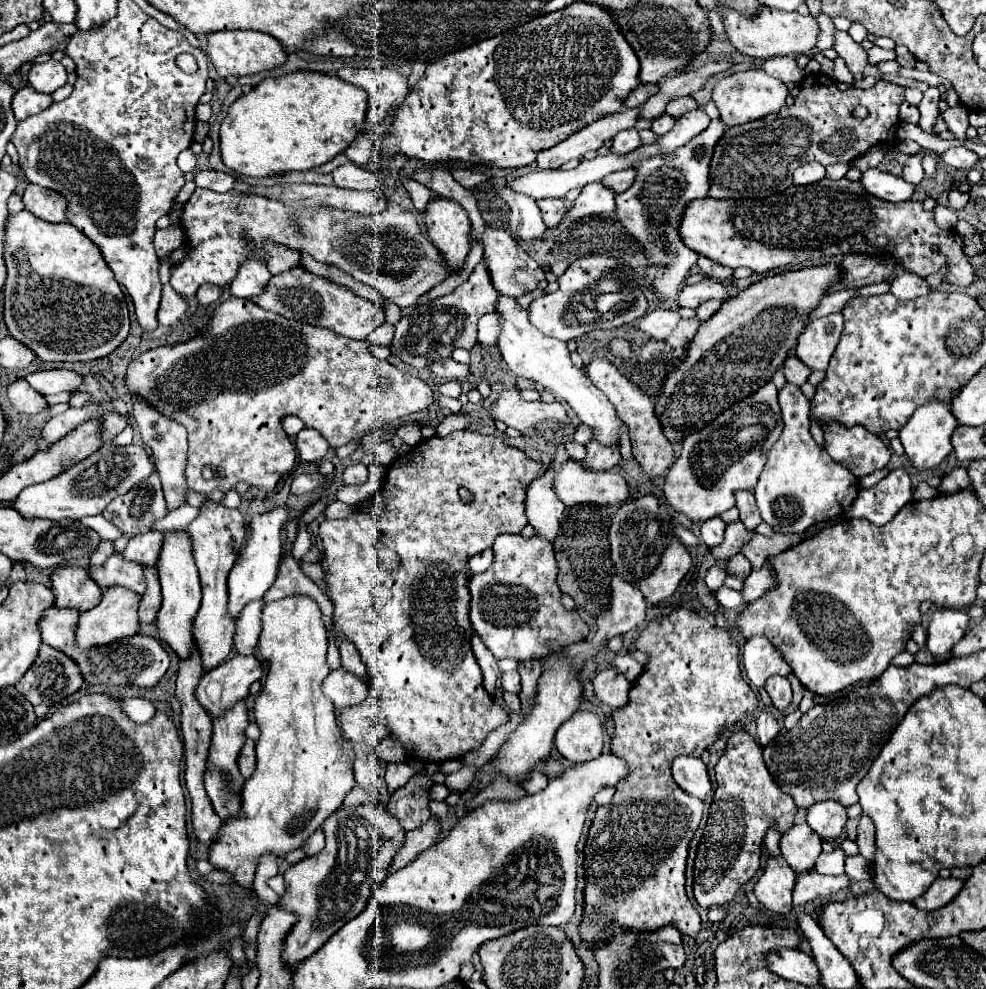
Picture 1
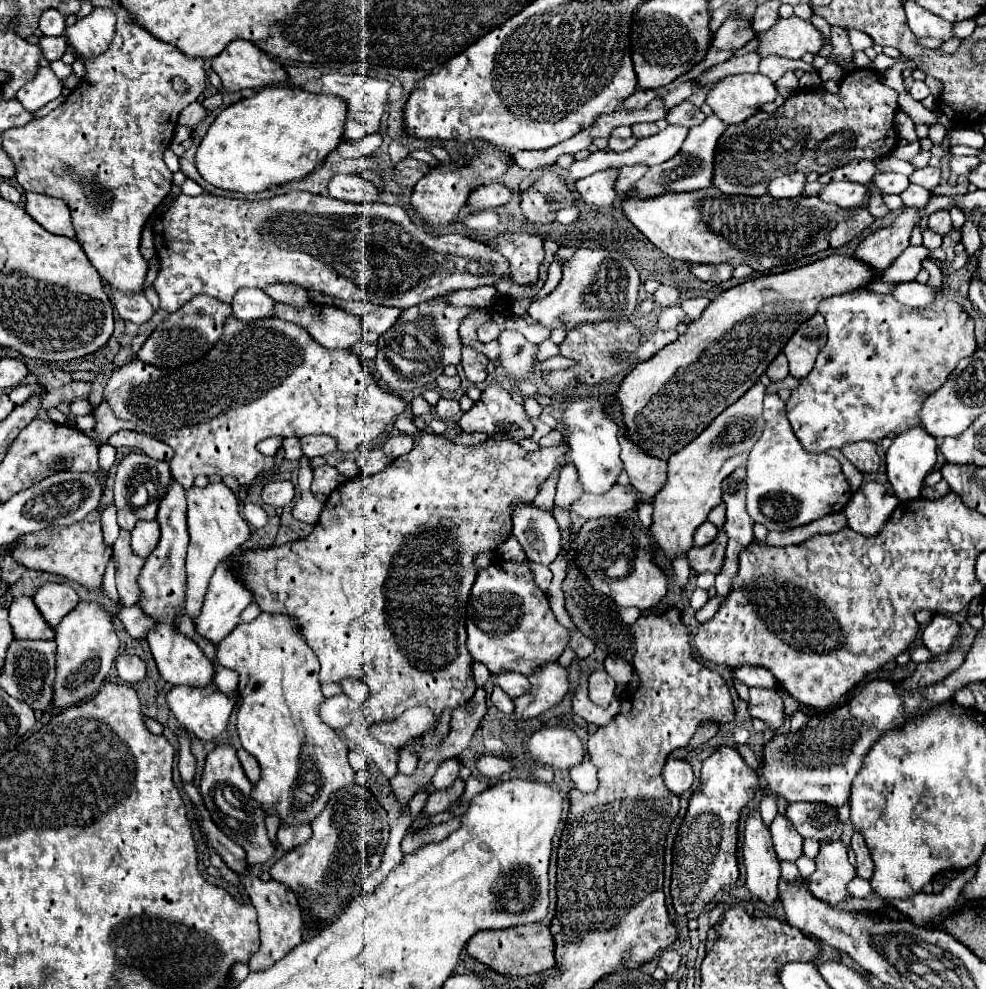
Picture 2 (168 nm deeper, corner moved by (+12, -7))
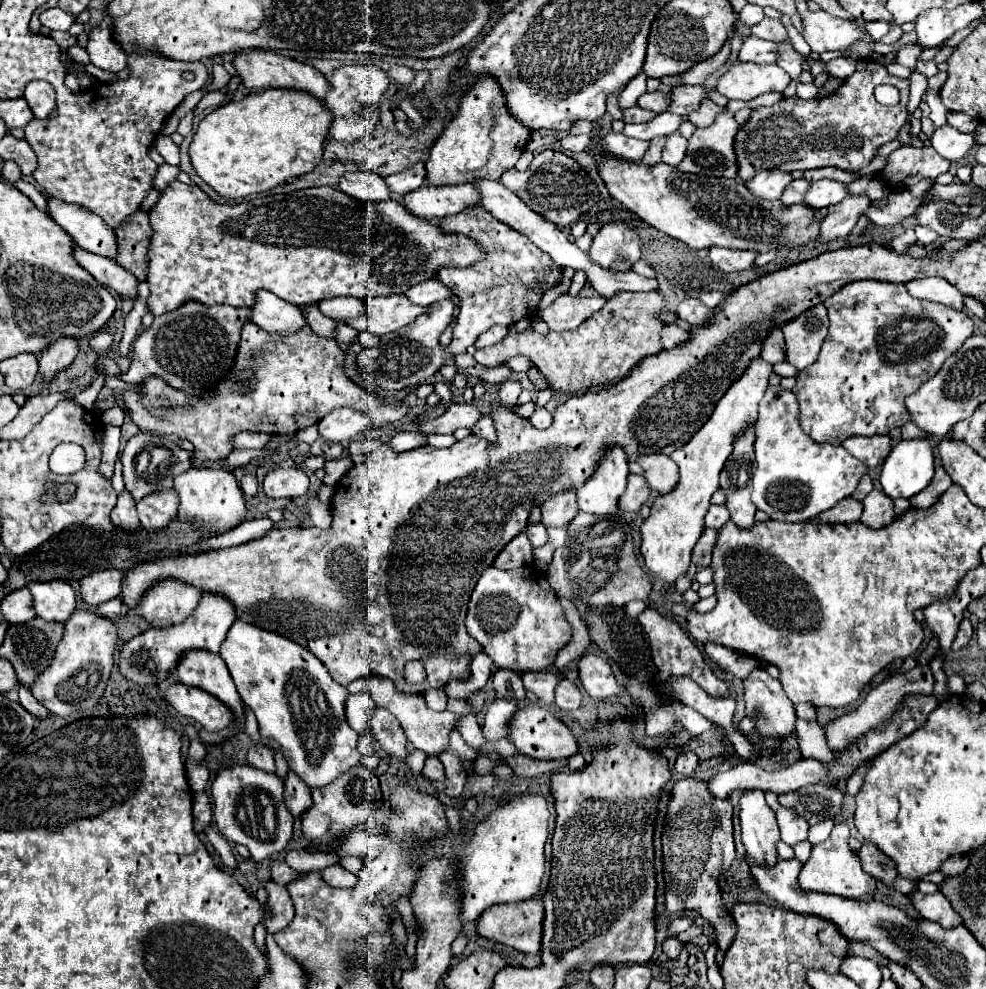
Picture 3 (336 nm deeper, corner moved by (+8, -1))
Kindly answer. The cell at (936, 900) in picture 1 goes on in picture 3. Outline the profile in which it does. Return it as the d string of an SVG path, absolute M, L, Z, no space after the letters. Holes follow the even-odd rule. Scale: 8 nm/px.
M915 892L911 900L913 900L913 906L919 910L919 914L925 920L937 922L943 928L955 928L963 924L963 920L957 916L957 912L951 908L949 900L941 892L935 892L935 894Z

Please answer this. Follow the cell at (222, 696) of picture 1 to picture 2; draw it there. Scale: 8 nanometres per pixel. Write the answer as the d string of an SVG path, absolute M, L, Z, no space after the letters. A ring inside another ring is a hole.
M175 686L169 694L167 694L167 704L171 708L171 712L175 714L175 718L187 728L191 730L197 738L201 740L213 740L215 736L219 736L227 722L229 722L229 716L235 708L235 702L237 702L237 692L233 696L227 696L223 694L219 688L215 686Z

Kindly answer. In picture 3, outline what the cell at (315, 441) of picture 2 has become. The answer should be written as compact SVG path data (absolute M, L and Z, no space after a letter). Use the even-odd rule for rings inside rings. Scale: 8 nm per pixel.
M335 408L319 420L319 434L327 442L347 442L370 427L369 416L355 408Z

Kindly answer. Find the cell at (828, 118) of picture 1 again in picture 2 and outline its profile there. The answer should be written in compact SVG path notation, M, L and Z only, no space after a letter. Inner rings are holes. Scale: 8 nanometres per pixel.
M859 68L855 72L849 72L841 80L841 88L837 94L829 92L811 92L803 90L793 94L785 100L783 106L777 108L777 112L767 114L759 112L751 116L747 122L741 122L739 126L729 126L723 136L719 138L717 150L715 150L715 170L713 170L713 186L721 190L723 194L743 194L743 196L763 196L767 194L767 186L771 178L779 178L789 172L819 172L825 174L833 168L839 168L855 158L867 158L875 160L877 156L887 156L893 152L893 146L897 146L897 132L893 126L895 112L899 110L897 104L897 92L889 86L885 86L879 78L879 74L871 68Z

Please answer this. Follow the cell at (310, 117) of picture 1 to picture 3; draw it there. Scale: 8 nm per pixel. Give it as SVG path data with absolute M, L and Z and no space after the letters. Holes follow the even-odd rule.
M269 88L207 114L199 122L189 156L197 176L219 196L229 200L245 198L267 192L287 178L311 172L321 160L329 126L331 116L327 116L321 100L307 92Z

